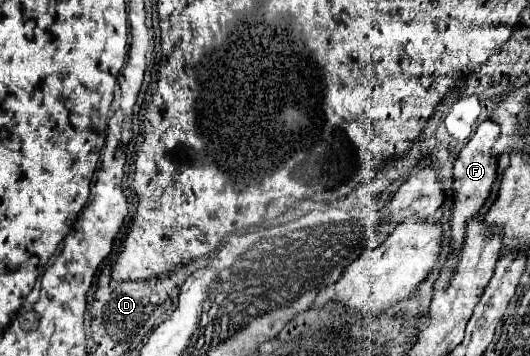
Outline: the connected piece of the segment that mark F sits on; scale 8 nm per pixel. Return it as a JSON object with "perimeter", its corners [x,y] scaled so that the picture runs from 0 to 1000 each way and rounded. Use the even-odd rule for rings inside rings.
{"perimeter":[[[915,337],[900,354],[900,371],[889,382],[889,393],[877,404],[877,416],[866,427],[858,466],[855,466],[855,551],[858,551],[858,579],[855,579],[855,607],[851,607],[851,680],[847,691],[870,691],[874,685],[874,657],[877,657],[877,624],[885,612],[892,612],[908,579],[915,573],[915,562],[926,545],[926,522],[938,511],[942,494],[942,455],[938,444],[926,433],[930,404],[942,393],[945,382],[945,360],[938,343],[930,337]]]}

